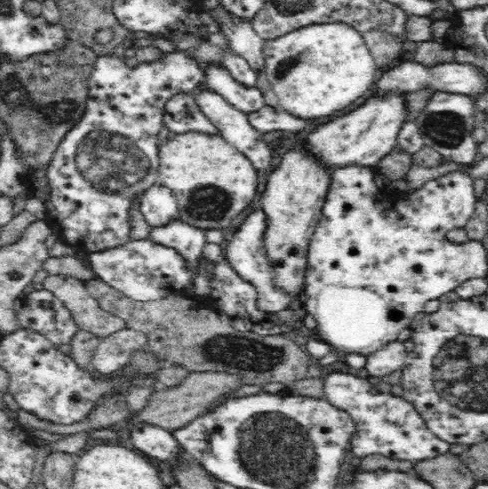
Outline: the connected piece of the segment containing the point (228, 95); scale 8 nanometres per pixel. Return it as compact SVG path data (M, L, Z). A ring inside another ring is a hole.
M211 68L206 76L209 91L220 95L235 109L243 113L259 111L265 107L265 97L256 87L245 87L238 83L226 69Z

